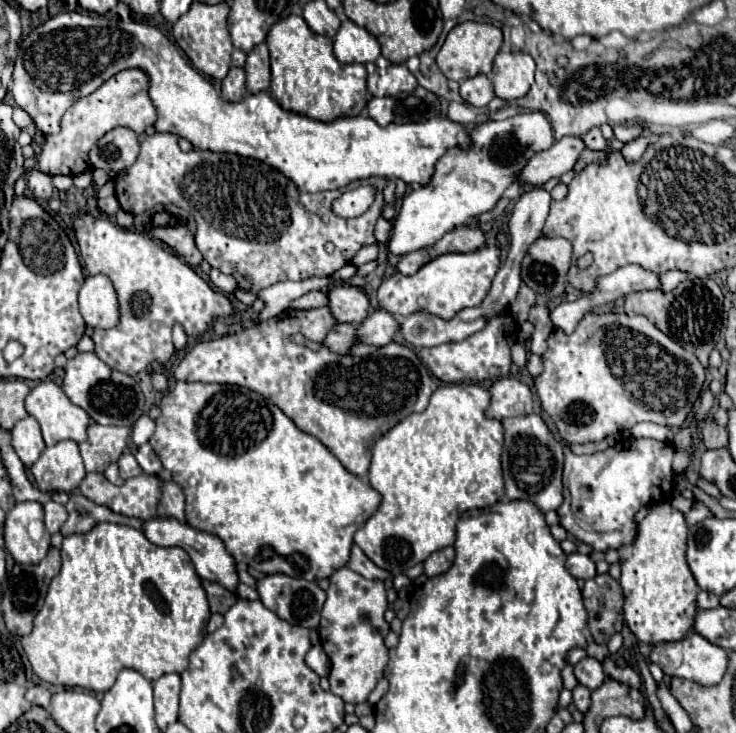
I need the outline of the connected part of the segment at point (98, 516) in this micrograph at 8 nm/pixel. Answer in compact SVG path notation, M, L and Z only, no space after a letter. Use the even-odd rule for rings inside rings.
M70 494L70 500L66 504L66 512L68 512L68 520L60 528L62 536L84 534L100 522L116 522L116 524L126 524L126 526L132 526L132 528L142 528L142 524L144 524L138 518L128 518L128 516L116 514L110 508L88 500L82 494Z

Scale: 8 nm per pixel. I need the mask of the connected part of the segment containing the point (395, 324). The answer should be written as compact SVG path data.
M374 310L358 326L360 342L362 344L374 344L374 346L390 344L398 332L400 332L400 322L386 310Z

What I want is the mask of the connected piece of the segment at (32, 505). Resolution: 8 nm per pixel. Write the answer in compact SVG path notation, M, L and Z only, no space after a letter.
M18 502L4 522L4 540L18 564L40 562L50 548L50 534L44 530L44 508L40 502Z

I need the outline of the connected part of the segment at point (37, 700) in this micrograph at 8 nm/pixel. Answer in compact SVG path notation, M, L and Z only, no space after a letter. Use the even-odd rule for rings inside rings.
M32 686L32 688L28 688L26 698L28 698L32 704L50 708L50 698L52 698L52 694L50 694L48 688L44 688L44 686Z

